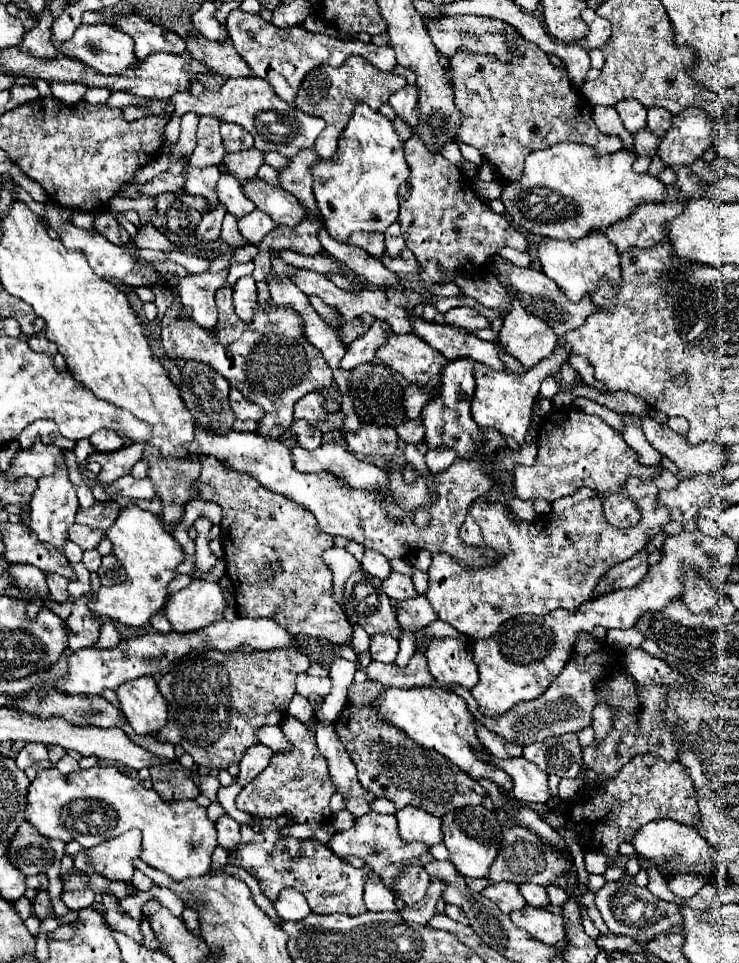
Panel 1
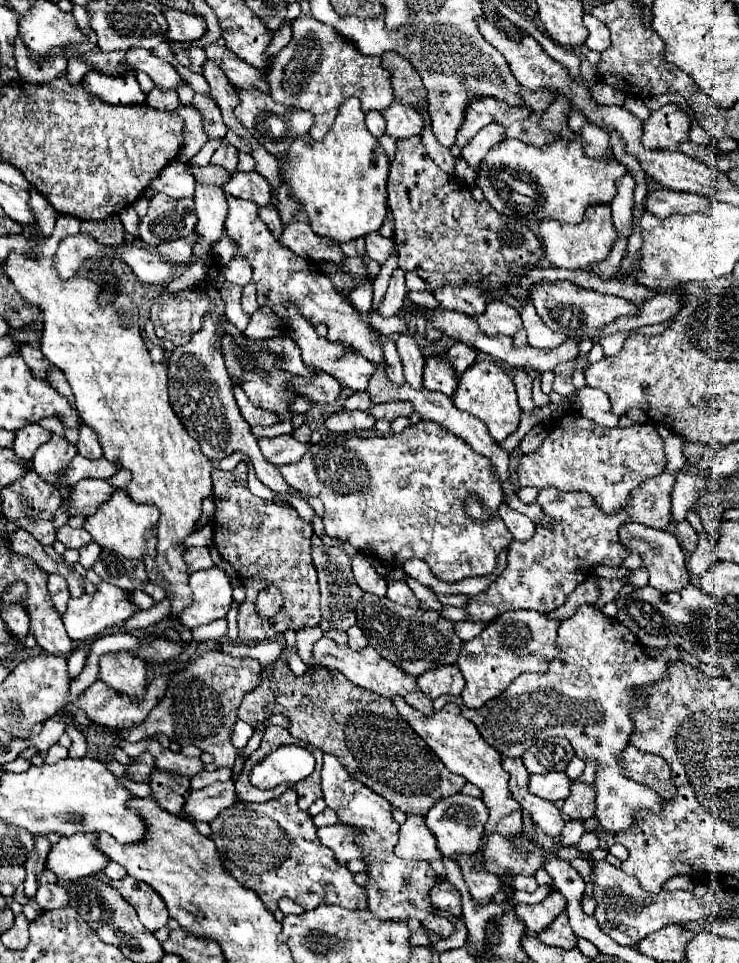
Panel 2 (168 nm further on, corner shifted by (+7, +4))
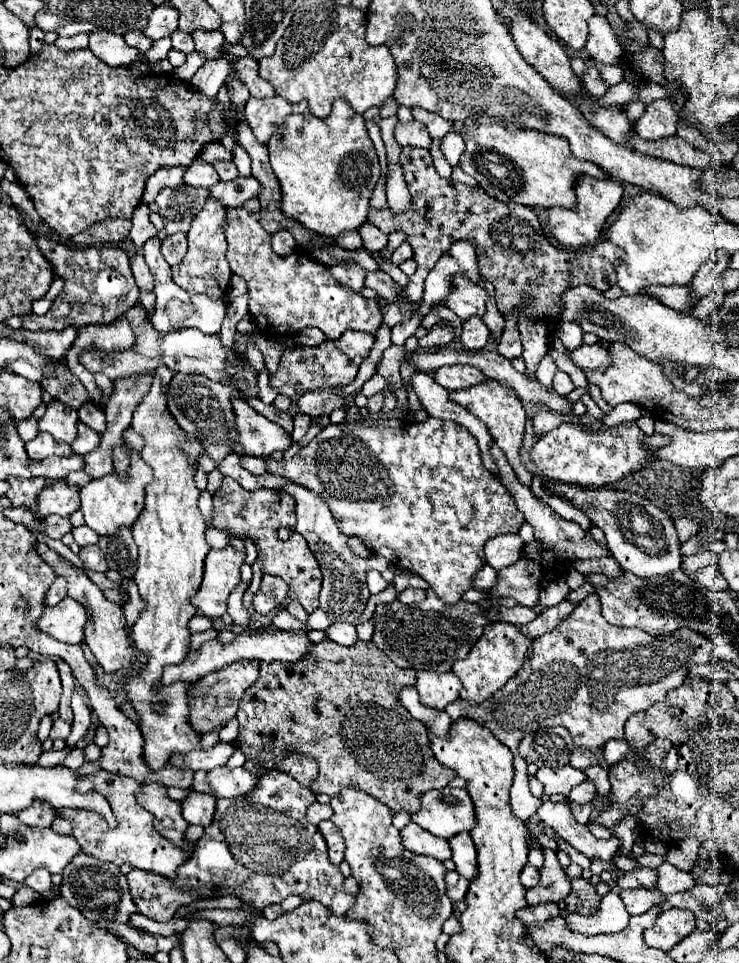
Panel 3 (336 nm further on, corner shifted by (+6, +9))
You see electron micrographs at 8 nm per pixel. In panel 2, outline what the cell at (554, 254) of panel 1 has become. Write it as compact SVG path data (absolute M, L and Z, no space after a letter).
M590 205L584 213L584 221L578 225L564 225L564 223L560 225L558 221L546 219L540 223L540 239L544 243L544 257L554 267L588 269L590 265L604 261L616 241L616 231L614 231L610 207L608 205Z

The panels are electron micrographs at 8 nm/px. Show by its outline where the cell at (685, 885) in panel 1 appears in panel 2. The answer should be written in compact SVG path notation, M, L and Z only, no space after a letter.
M678 875L678 877L668 879L668 881L664 883L664 889L666 889L666 891L694 891L696 885L694 881L692 877L688 877L687 875Z

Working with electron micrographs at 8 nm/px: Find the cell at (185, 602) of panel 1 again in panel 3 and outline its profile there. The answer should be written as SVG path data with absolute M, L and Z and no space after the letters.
M233 546L221 550L209 550L205 560L205 574L199 592L193 596L191 604L207 618L221 618L227 610L227 598L241 580L241 564L245 562L245 552Z

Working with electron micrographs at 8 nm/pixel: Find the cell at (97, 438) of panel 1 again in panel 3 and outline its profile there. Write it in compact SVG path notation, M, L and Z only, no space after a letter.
M79 422L77 424L77 440L71 444L71 448L75 454L87 454L99 446L99 438L101 436L95 430L91 430L87 424Z

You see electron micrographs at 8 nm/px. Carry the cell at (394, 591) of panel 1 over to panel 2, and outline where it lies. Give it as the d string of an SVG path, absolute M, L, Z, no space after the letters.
M388 581L388 595L386 597L398 605L406 605L412 609L416 609L416 605L418 605L416 595L412 593L412 589L404 581Z

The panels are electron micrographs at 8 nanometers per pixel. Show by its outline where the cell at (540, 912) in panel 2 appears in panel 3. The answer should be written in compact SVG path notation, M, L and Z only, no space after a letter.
M543 848L543 856L545 856L545 862L543 862L543 868L539 870L541 880L527 890L529 906L537 906L543 902L559 902L559 900L565 900L571 892L571 884L557 860L557 852Z

